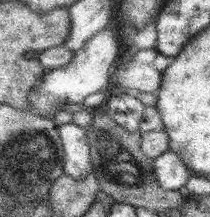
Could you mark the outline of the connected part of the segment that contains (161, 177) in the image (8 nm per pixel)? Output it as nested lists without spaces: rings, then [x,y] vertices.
[[[169,149],[155,158],[153,164],[158,183],[164,189],[179,189],[185,186],[189,177],[193,175],[183,160]]]

